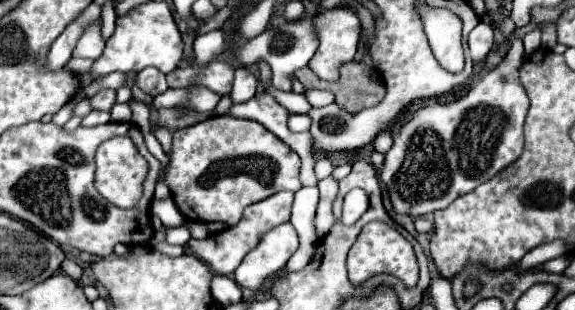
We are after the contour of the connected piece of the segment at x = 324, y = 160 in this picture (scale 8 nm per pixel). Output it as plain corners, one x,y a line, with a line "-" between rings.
320,157
320,159
316,161
316,177
318,177
318,179
330,177
330,175
332,175
332,171
334,171
334,165
330,163
330,159
328,159
328,157

